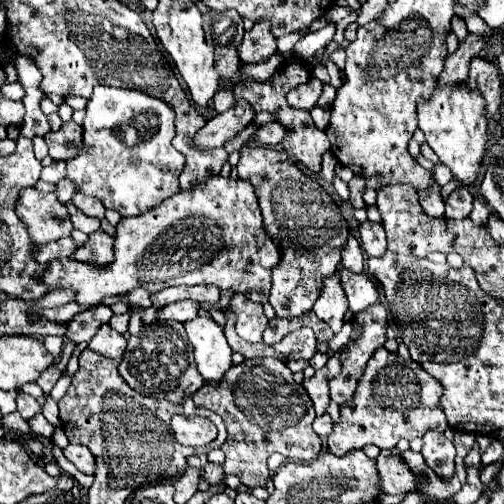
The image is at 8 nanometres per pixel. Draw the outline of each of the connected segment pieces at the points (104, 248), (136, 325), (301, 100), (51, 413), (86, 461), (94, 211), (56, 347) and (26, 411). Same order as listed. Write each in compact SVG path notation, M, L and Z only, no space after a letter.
M95 230L89 234L89 240L77 248L75 258L81 262L91 262L91 264L103 264L113 260L113 238L105 234L103 230Z
M131 306L131 320L129 320L129 334L137 334L143 328L141 320L141 306Z
M311 76L305 84L293 88L287 94L287 104L291 108L301 108L301 110L311 110L317 104L317 98L321 94L321 80L317 80L315 76Z
M49 394L47 396L45 395L45 397L46 402L43 405L42 414L54 427L61 427L61 419L57 402L55 402Z
M69 444L67 448L63 448L63 454L69 462L73 462L77 466L79 472L83 472L83 474L93 474L95 472L95 458L85 446Z
M77 192L71 200L85 216L95 216L99 220L103 220L103 214L105 214L105 206L101 204L99 198L91 198L91 196L83 196L81 192Z
M46 336L44 338L44 344L47 350L51 352L54 356L54 362L53 365L56 364L60 357L60 353L62 351L62 347L64 344L63 338L59 336Z
M19 392L19 394L17 394L17 412L19 412L25 420L29 420L29 418L35 416L37 412L41 412L41 406L39 406L37 400L31 398L29 394Z

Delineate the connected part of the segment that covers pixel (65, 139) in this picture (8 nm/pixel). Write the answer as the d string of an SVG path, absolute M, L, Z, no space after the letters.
M73 120L65 122L57 132L47 132L43 138L53 160L69 160L81 150L81 126Z

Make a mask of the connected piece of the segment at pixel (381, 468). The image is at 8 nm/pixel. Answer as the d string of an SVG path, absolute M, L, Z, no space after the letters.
M379 456L377 458L379 488L385 494L407 494L413 490L417 476L407 468L399 456Z

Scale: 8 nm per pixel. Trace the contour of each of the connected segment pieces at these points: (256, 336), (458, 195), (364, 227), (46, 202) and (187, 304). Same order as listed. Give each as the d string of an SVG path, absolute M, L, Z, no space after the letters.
M235 294L229 304L237 314L237 334L247 342L261 342L263 330L267 328L267 316L263 314L263 306L247 300L243 294Z
M467 188L453 190L445 200L445 218L451 218L451 220L467 218L471 212L471 204L473 204L473 196Z
M365 220L365 222L359 226L359 232L361 232L363 250L365 250L369 256L381 256L381 254L387 250L383 224L379 224L379 222L371 222L371 220Z
M23 188L15 210L35 244L55 242L69 236L73 230L67 208L55 198L55 194L41 194L35 188Z
M191 300L175 302L164 307L158 314L159 320L187 322L198 316L200 304Z

